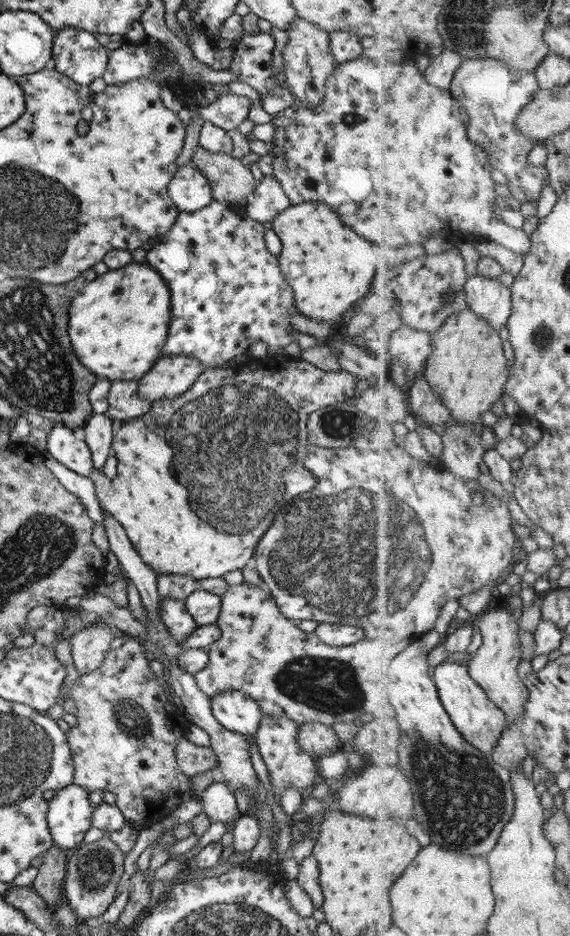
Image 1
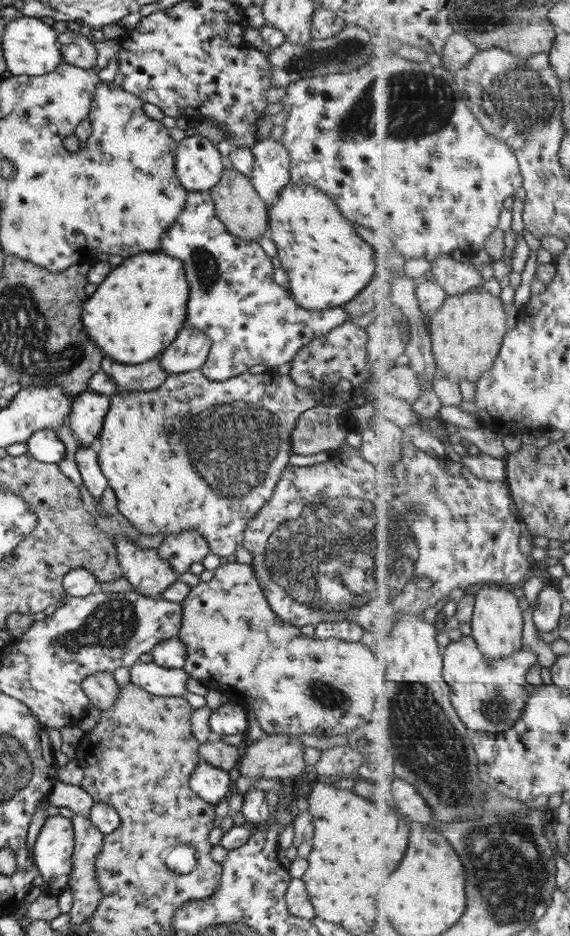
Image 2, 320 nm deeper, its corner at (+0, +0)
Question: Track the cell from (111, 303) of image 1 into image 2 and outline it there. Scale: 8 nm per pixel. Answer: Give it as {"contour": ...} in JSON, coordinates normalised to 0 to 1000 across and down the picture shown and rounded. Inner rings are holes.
{"contour":[[[281,267],[219,275],[142,326],[146,355],[179,377],[212,389],[275,382],[325,348],[330,303],[321,281]]]}

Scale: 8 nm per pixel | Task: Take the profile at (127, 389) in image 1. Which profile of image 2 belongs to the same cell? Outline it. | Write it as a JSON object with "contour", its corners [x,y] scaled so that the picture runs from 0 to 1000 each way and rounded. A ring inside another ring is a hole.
{"contour":[[[184,379],[179,380],[175,394],[204,410],[205,416],[219,418],[260,418],[275,415],[295,400],[268,382],[247,389],[212,389]]]}

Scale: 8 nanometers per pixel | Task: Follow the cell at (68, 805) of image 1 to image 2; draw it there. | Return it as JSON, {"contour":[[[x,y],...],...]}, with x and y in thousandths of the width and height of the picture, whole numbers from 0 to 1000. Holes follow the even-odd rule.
{"contour":[[[82,873],[58,903],[58,923],[82,955],[100,958],[118,949],[126,926],[130,891],[123,875]]]}

